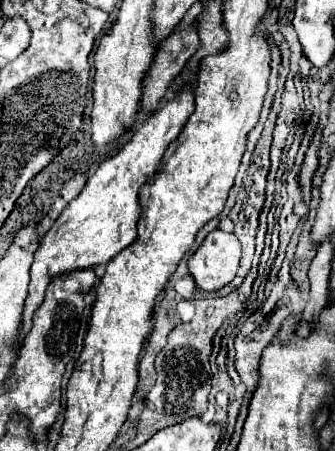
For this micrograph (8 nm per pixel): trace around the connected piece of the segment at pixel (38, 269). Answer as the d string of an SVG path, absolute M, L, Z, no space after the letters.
M183 85L157 113L153 113L133 135L131 139L123 145L123 149L119 153L115 153L113 157L105 159L99 163L97 171L89 177L87 185L83 187L83 191L79 193L77 199L73 199L63 213L59 215L59 219L53 223L53 227L45 233L45 239L41 241L37 253L35 253L35 261L31 265L31 283L29 283L29 297L25 301L25 311L23 311L23 325L21 325L21 339L27 335L27 331L31 329L31 317L35 313L35 309L43 303L45 297L45 287L51 281L51 277L73 271L73 269L89 269L89 267L97 267L101 263L111 261L119 251L123 251L127 245L131 245L137 237L137 223L141 217L141 203L139 203L139 189L143 183L147 183L155 173L157 167L161 163L161 157L167 151L167 145L171 145L179 133L183 131L187 119L191 117L195 109L195 87Z

